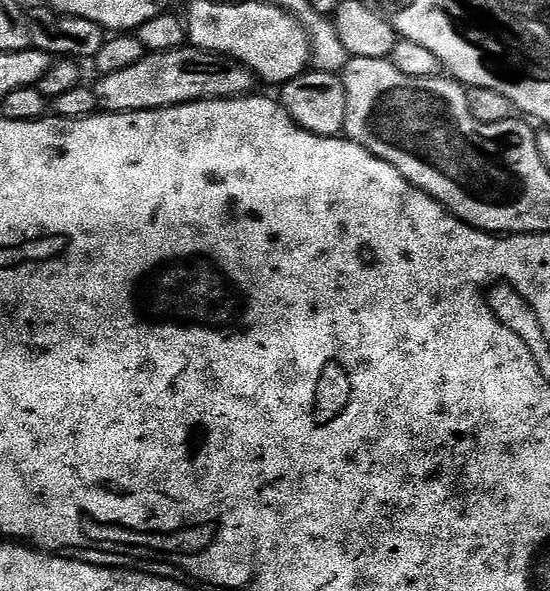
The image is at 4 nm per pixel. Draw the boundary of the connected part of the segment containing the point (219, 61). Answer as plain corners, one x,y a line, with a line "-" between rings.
183,46
167,52
152,52
136,66
127,66
124,70
116,70
116,74
99,75
98,81
92,84
96,94
96,102
103,113
107,112
147,112
157,108
171,108
177,104
187,104
193,100
227,100
233,96
244,96
255,91
256,77
249,68
232,60
228,56
220,56
216,52
203,52
193,46

